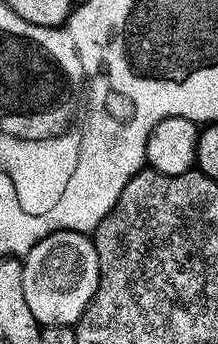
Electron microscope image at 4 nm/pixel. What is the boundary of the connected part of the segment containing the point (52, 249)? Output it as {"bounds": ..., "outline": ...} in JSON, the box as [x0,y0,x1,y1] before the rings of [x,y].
{"bounds":[24,231,98,327],"outline":[[[53,231],[24,256],[25,300],[42,327],[74,325],[98,288],[98,254],[93,238],[80,231]]]}

